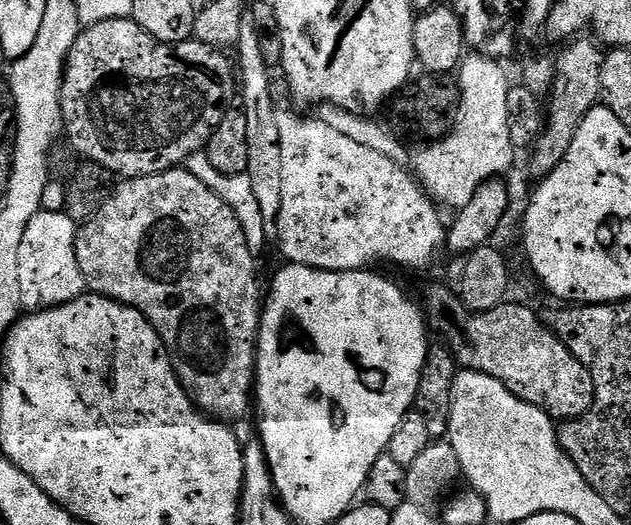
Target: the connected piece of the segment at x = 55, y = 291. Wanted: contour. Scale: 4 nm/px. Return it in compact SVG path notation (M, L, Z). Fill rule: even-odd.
M41 209L26 226L22 245L18 250L18 282L24 309L29 312L43 311L45 307L57 307L85 294L82 269L78 269L76 256L77 230L77 220L71 219L65 210Z

